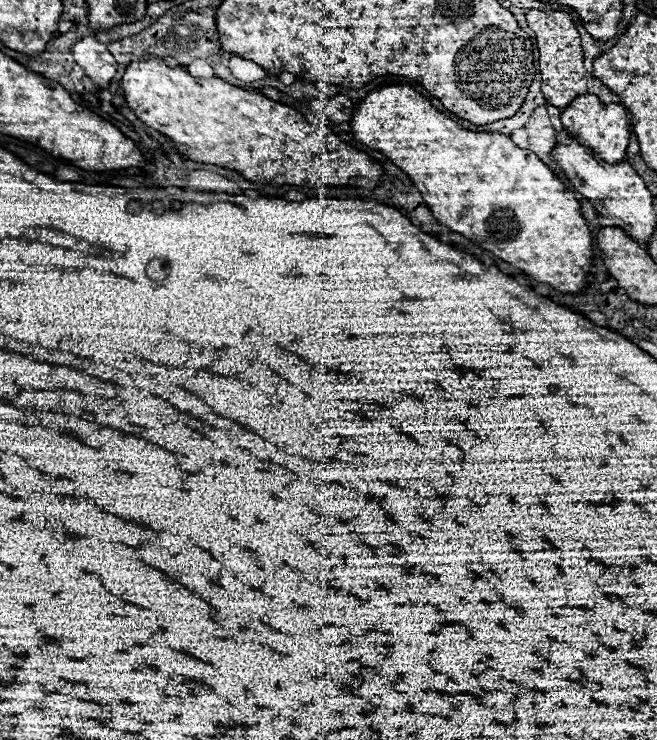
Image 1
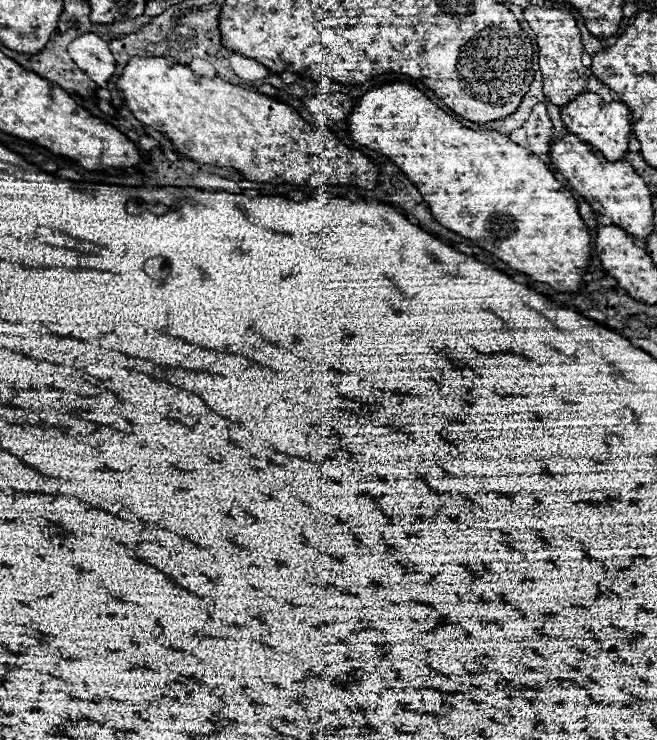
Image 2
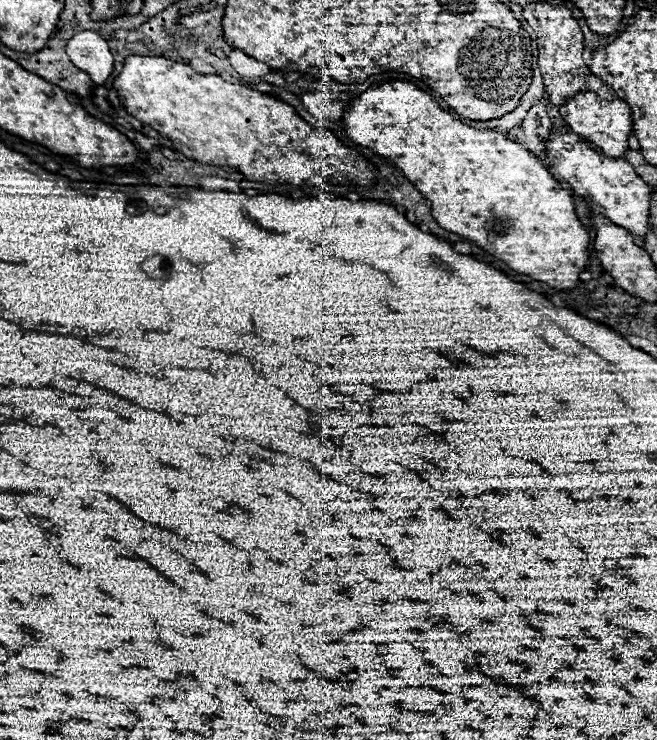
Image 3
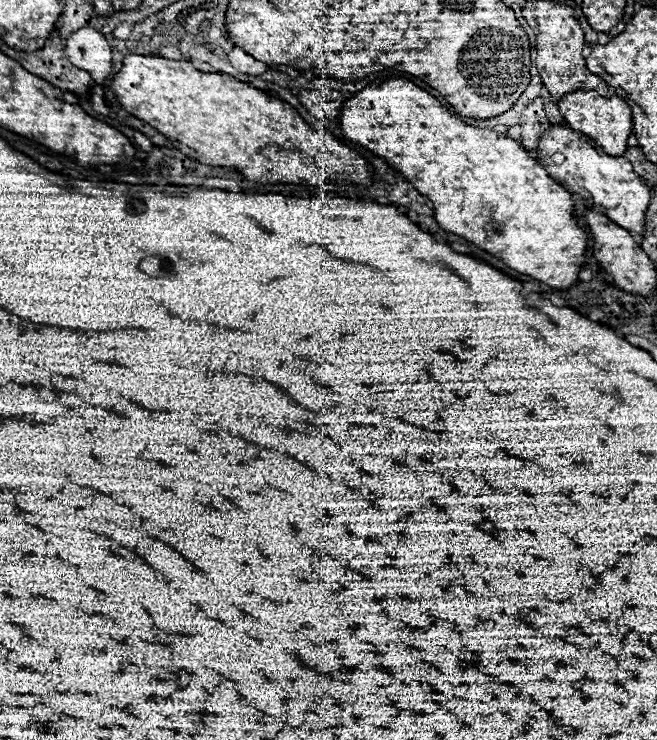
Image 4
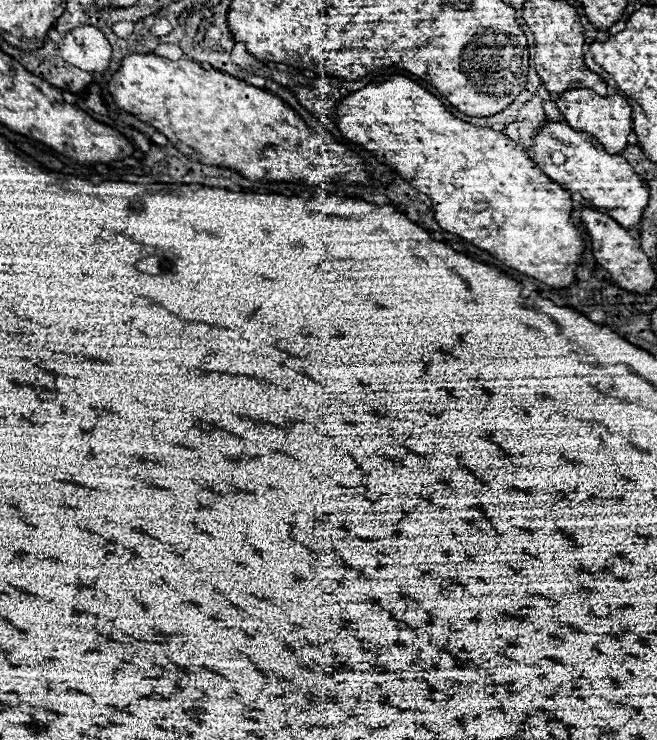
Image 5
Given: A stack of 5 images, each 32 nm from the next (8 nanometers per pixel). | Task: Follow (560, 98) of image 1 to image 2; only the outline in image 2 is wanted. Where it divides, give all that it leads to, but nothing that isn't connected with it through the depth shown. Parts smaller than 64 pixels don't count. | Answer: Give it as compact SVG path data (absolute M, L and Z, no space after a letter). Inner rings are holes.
M528 6L524 10L524 18L528 20L530 28L536 32L536 42L540 48L538 64L544 76L544 94L548 102L554 106L564 106L580 92L596 92L604 102L612 100L612 92L606 84L602 84L584 64L582 64L582 36L576 26L574 16L564 8L544 8L544 6Z

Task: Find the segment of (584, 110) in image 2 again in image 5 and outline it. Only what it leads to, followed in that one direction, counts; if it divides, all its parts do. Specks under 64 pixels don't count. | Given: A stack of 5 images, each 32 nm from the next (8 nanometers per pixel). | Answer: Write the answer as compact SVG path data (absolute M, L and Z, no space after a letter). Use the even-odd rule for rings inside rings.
M572 88L572 90L562 92L556 98L556 104L558 104L558 108L570 128L596 136L598 142L610 154L620 154L628 146L626 136L630 134L630 128L632 128L632 110L630 110L630 104L626 102L624 96L610 94L604 98L588 88Z

